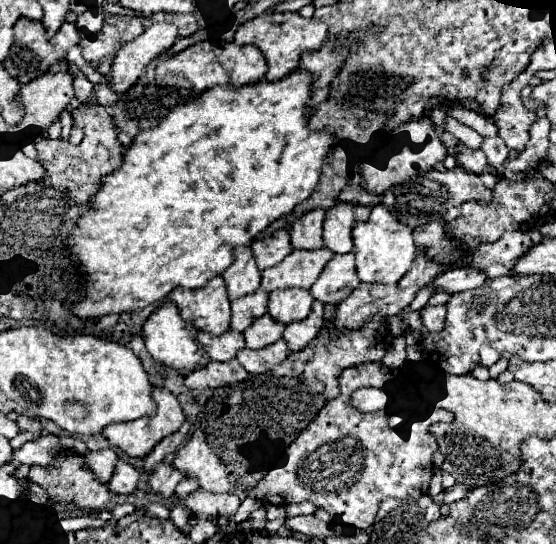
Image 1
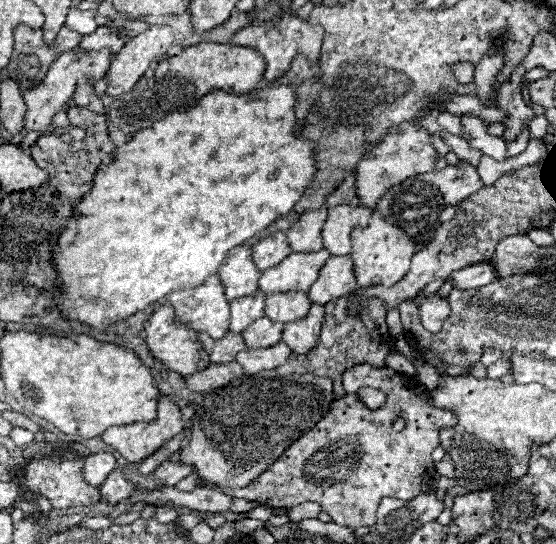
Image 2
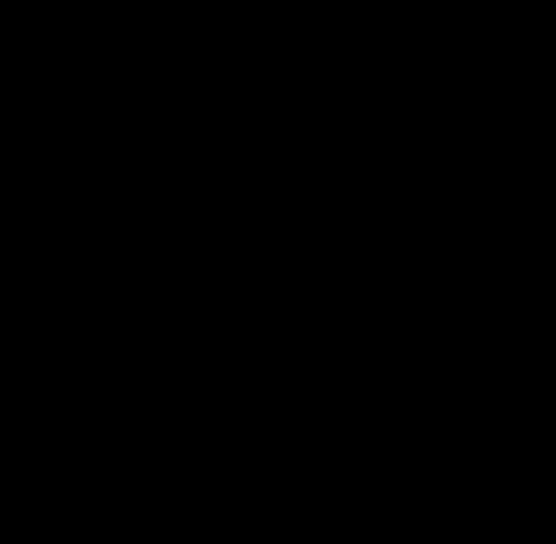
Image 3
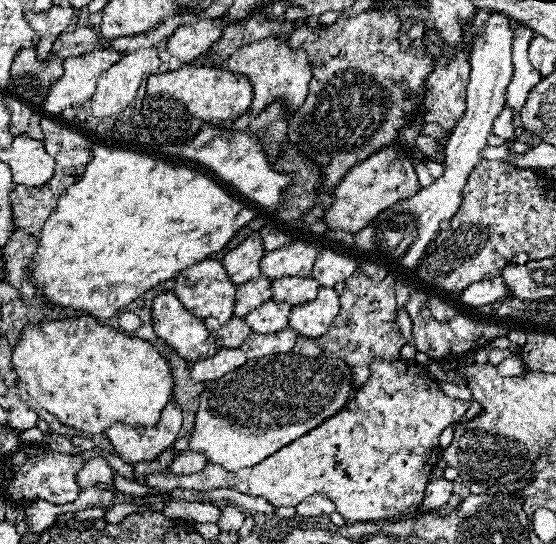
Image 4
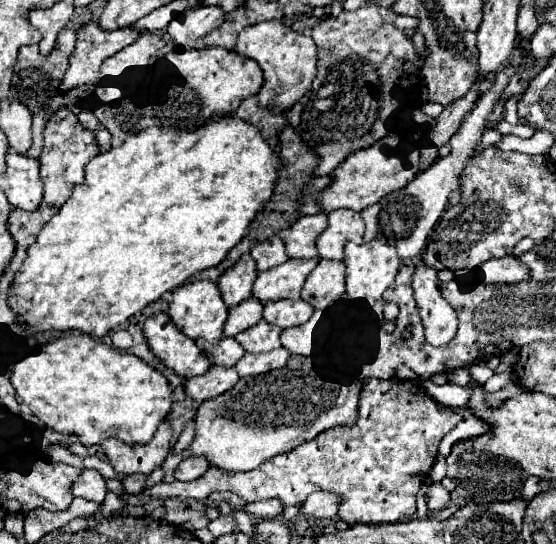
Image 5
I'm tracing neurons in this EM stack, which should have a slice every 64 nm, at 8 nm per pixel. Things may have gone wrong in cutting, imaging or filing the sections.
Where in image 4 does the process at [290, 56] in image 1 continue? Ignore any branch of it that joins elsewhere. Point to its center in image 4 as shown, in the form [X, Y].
[278, 74]

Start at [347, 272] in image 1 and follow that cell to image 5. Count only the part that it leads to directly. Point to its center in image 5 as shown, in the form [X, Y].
[327, 284]

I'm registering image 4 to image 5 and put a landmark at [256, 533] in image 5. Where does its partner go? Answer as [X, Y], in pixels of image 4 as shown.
[258, 529]

